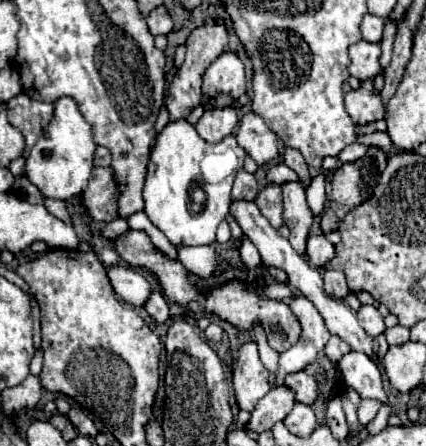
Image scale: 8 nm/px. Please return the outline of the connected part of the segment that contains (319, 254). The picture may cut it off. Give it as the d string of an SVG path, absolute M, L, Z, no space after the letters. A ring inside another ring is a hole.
M311 234L307 238L307 262L313 268L323 268L333 258L333 244L325 238L325 234Z

